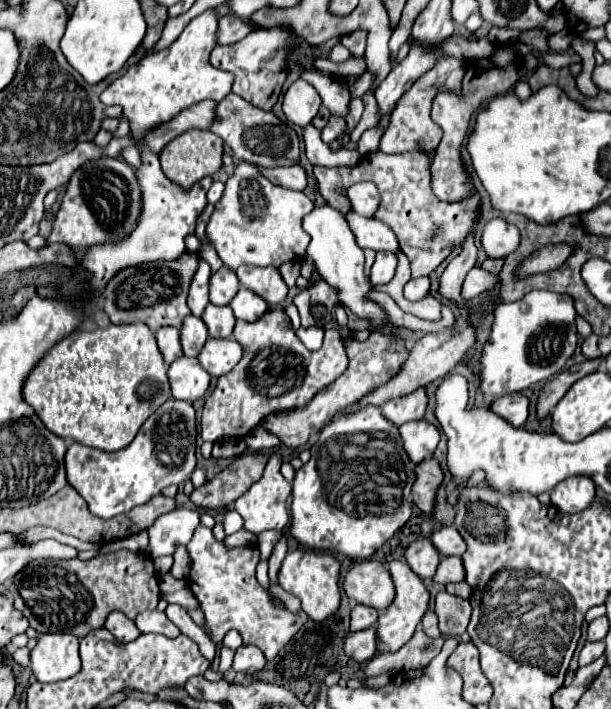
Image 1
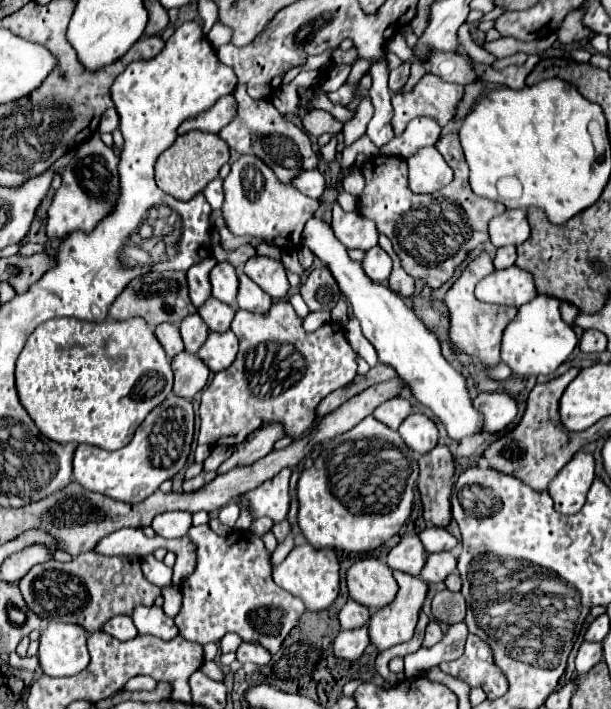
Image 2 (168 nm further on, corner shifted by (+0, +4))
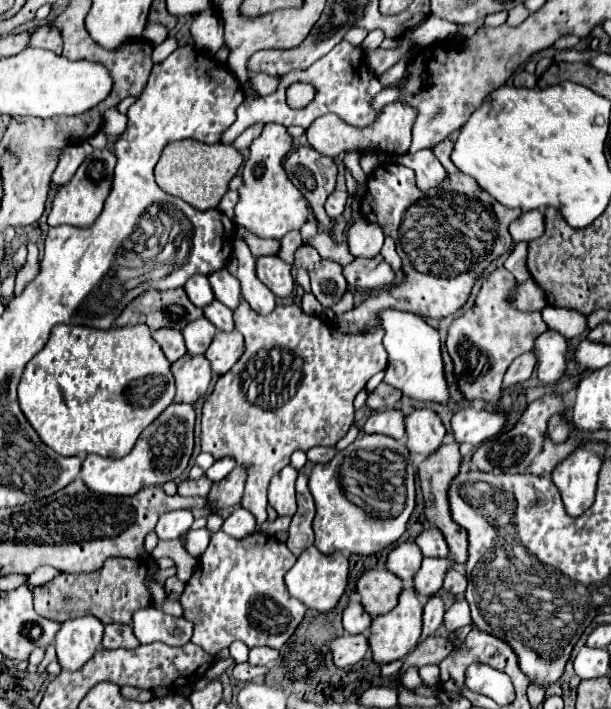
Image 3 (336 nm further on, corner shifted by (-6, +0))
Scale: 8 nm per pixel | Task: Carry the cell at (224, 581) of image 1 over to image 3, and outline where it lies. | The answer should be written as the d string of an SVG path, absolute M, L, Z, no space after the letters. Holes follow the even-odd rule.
M214 532L180 598L184 618L194 624L192 642L212 656L234 640L242 640L248 648L268 646L280 650L308 610L284 586L284 574L294 562L296 556L286 544L268 534L254 532L236 540L224 532Z

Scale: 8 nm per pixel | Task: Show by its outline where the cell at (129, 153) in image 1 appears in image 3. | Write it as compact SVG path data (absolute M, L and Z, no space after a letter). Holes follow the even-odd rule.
M116 108L106 110L102 130L104 130L104 134L110 138L110 142L108 142L108 148L110 148L110 150L114 150L114 140L124 132L124 128L126 128L126 116L120 114Z

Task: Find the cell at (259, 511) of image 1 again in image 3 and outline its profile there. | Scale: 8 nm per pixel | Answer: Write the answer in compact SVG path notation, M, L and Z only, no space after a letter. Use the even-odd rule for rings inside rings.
M286 466L280 474L270 480L268 486L268 504L278 512L278 516L294 516L296 512L296 496L294 482L298 472L292 466Z

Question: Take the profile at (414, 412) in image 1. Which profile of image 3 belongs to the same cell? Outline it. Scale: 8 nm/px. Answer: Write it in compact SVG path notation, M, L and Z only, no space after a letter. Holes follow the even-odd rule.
M390 408L390 410L384 410L384 412L378 412L378 414L372 414L366 424L364 424L364 432L372 434L386 434L386 436L392 436L392 438L402 438L404 436L404 412L398 410L398 408Z

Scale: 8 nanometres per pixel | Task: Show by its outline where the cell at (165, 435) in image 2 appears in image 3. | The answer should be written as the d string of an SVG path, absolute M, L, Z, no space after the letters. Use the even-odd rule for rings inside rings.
M172 404L144 434L138 438L134 450L124 458L104 458L104 456L86 456L80 478L84 484L98 492L110 496L132 496L138 494L144 486L162 486L168 480L176 480L188 466L194 448L194 406L192 404Z

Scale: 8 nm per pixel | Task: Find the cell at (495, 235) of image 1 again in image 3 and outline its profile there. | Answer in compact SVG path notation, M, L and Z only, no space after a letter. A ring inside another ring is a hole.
M530 210L530 212L522 212L520 218L516 218L510 224L510 236L512 242L530 242L538 236L544 234L544 216L540 210Z

